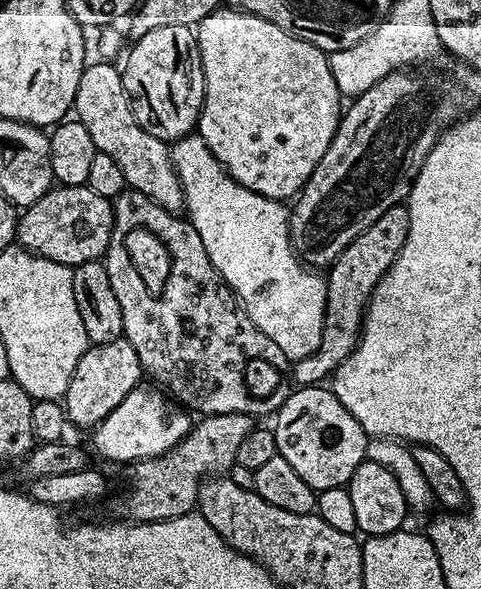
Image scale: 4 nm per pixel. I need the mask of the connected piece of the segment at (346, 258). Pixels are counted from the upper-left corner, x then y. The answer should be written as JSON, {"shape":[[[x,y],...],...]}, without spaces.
{"shape":[[[404,204],[393,205],[359,239],[352,241],[328,266],[325,286],[327,287],[327,303],[325,318],[321,324],[321,341],[309,357],[299,357],[292,362],[291,377],[298,386],[315,385],[325,380],[336,370],[341,362],[353,353],[354,347],[365,324],[365,310],[369,304],[375,287],[383,279],[383,275],[395,263],[399,251],[403,251],[403,243],[407,243],[407,231],[411,227],[408,208]]]}

